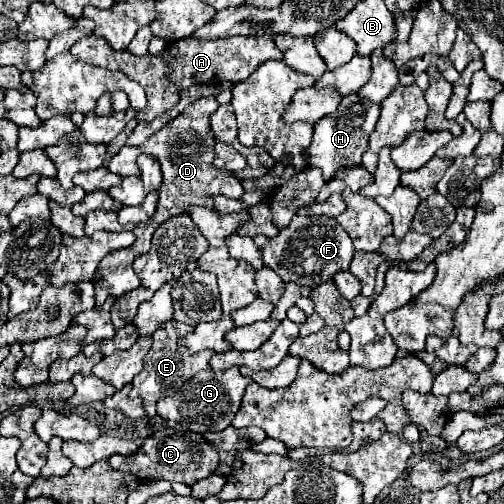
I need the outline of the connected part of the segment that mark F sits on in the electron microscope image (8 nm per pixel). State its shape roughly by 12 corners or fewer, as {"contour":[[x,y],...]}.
{"contour":[[299,217],[281,245],[257,245],[285,283],[349,267],[353,243],[331,217]]}

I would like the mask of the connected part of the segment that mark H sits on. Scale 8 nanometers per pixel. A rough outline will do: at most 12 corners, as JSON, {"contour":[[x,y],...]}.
{"contour":[[345,95],[303,153],[325,181],[361,167],[377,103]]}

